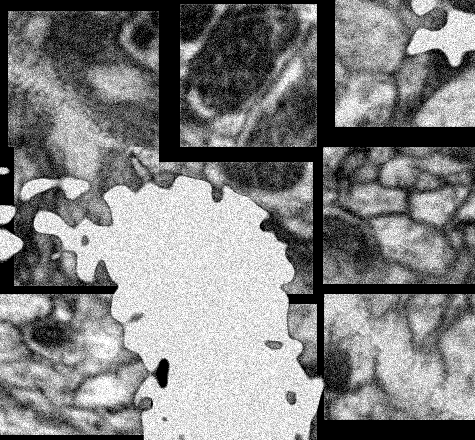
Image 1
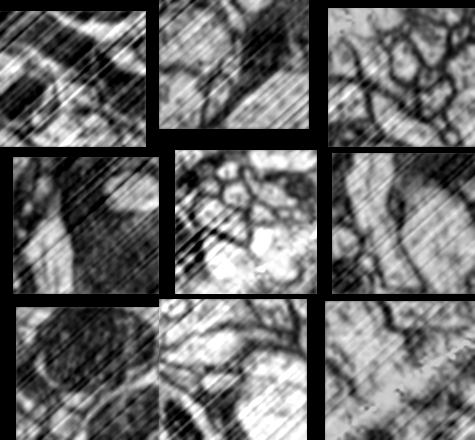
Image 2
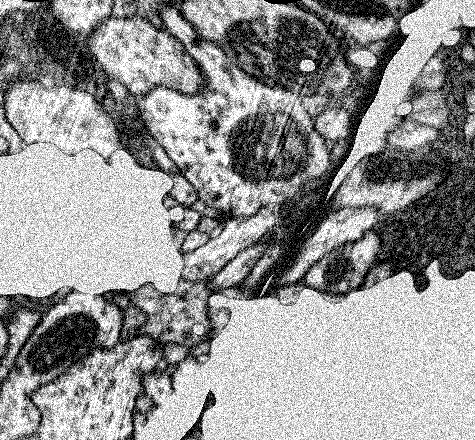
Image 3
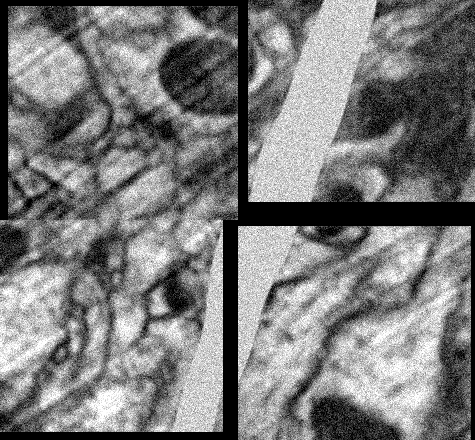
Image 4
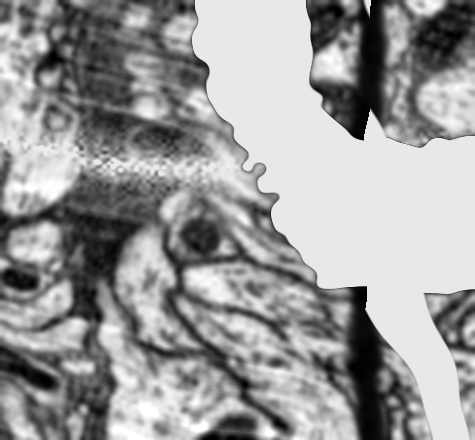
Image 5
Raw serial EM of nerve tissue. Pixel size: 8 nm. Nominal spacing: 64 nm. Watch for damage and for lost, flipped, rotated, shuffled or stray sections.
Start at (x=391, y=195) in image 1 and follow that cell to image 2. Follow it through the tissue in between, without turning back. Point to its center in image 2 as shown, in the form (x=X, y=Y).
(x=209, y=213)

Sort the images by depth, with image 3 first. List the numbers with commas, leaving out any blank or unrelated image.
3, 5, 4, 2, 1

